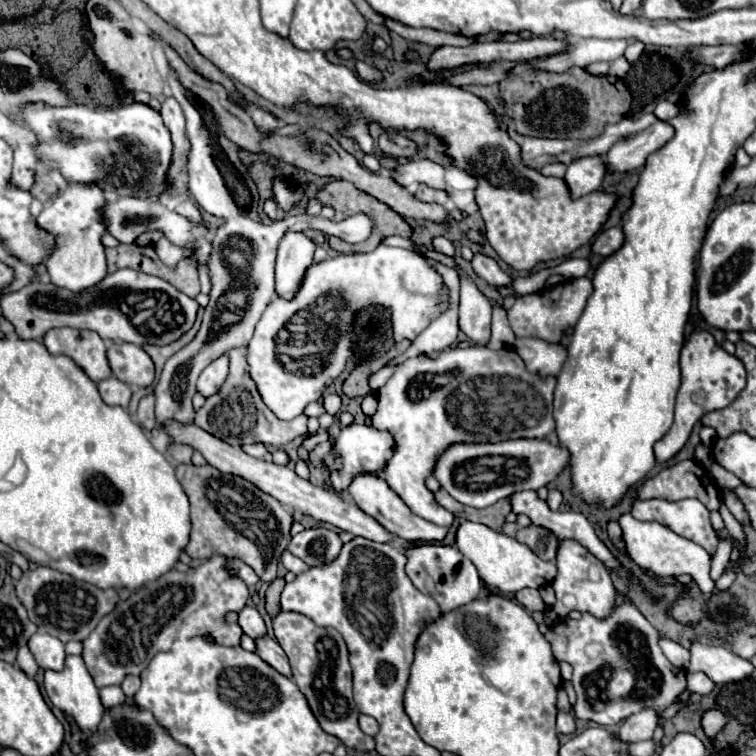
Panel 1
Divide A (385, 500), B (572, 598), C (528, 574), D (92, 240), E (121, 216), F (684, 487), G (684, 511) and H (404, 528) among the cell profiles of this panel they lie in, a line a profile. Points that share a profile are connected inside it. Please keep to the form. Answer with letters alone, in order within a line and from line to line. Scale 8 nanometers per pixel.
A H
B
C
D
E
F
G

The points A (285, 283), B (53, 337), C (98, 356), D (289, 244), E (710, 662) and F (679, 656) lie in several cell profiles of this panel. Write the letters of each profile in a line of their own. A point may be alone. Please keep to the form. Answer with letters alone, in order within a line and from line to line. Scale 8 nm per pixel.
A D
B C
E
F

